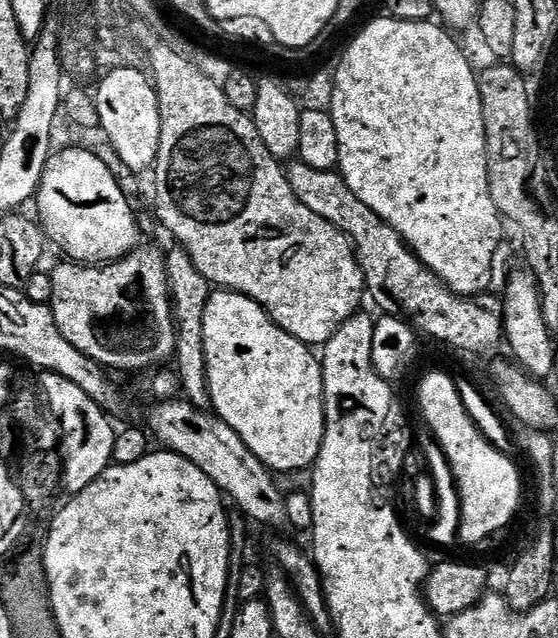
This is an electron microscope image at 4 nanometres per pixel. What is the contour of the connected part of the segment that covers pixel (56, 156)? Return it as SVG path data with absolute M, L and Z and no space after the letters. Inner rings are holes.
M69 146L62 151L55 151L44 166L37 195L40 225L42 230L53 233L53 240L66 245L66 252L82 257L90 266L101 266L121 260L139 247L138 220L126 201L127 193L117 185L116 179L108 172L104 162L97 157L94 150L82 148Z

